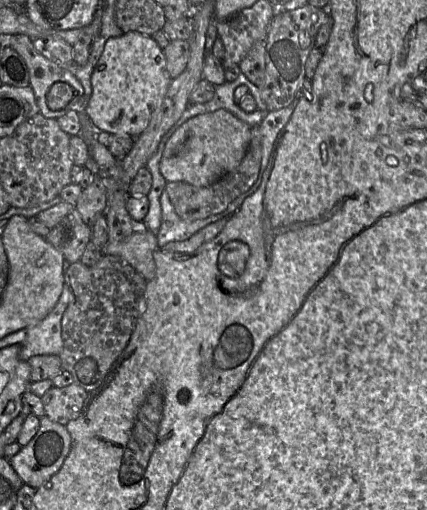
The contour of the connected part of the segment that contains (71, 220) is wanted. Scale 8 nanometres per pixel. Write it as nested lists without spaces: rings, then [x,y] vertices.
[[[74,208],[50,229],[45,240],[62,253],[67,264],[71,264],[80,261],[86,245],[91,241],[91,231]]]

